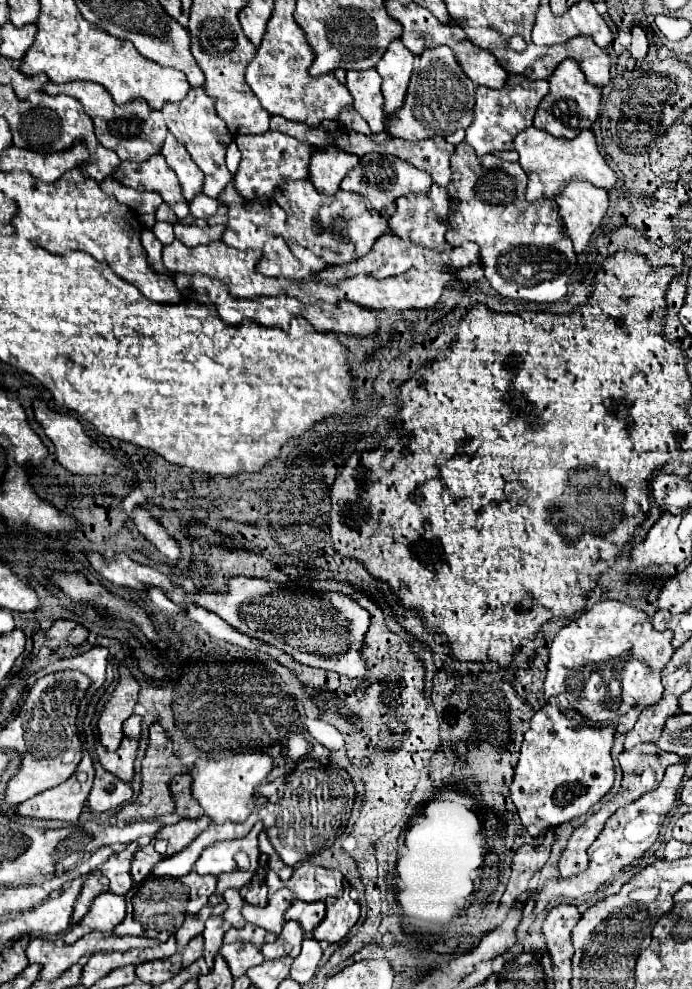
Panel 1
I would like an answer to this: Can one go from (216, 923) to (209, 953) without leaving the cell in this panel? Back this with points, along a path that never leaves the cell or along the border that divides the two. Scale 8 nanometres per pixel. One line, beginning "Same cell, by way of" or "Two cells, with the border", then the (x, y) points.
Same cell, by way of (211, 931)

